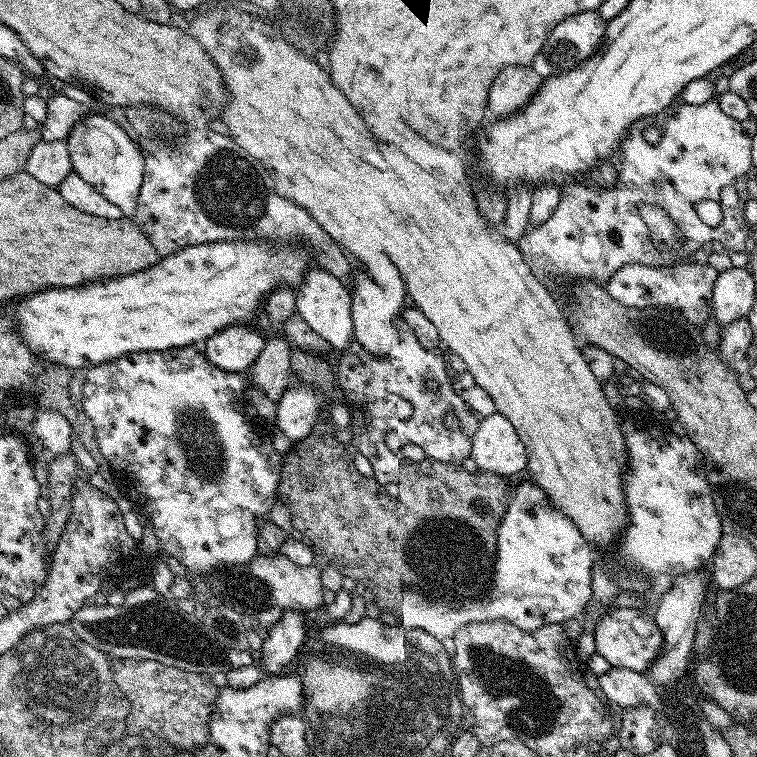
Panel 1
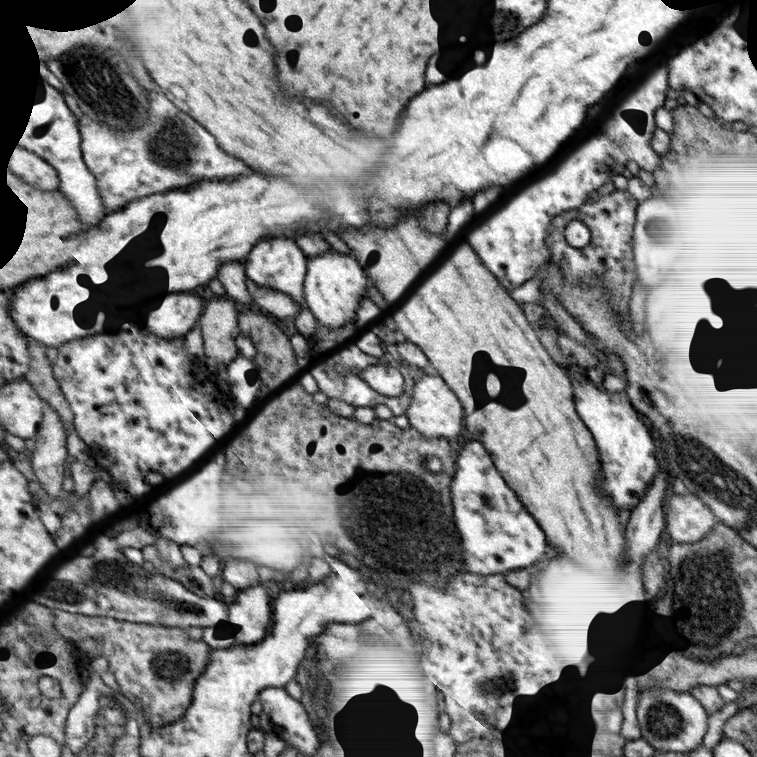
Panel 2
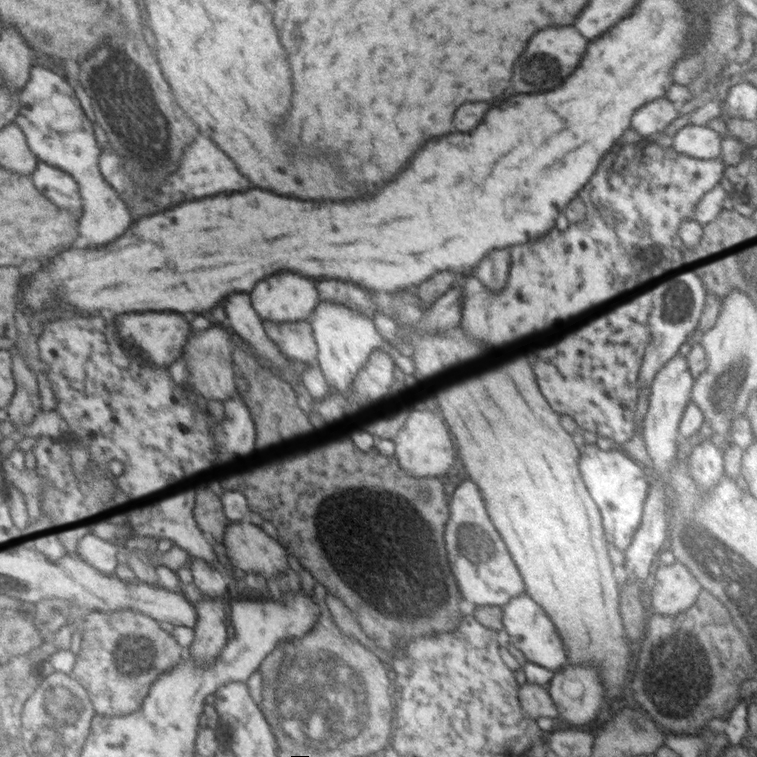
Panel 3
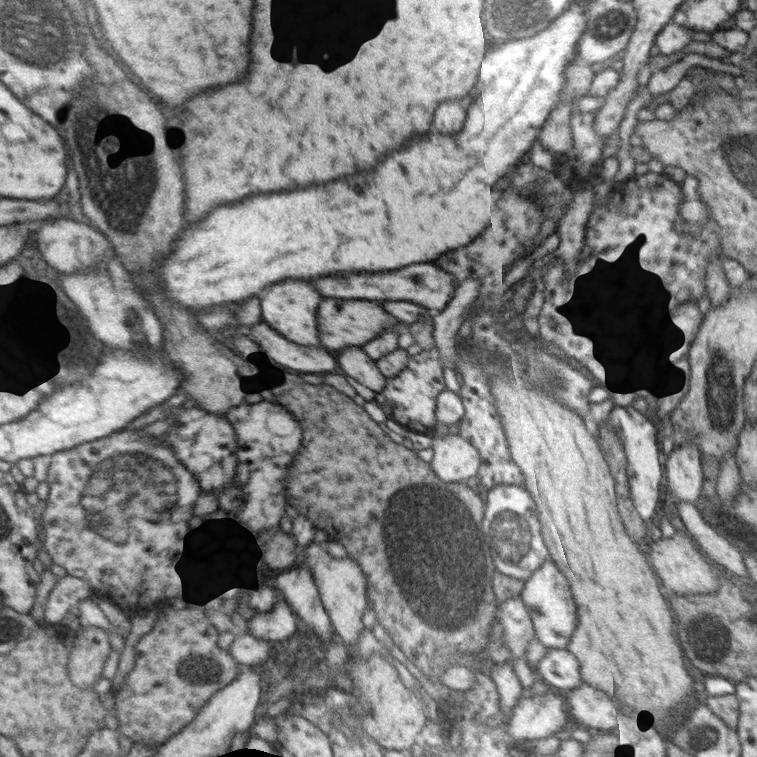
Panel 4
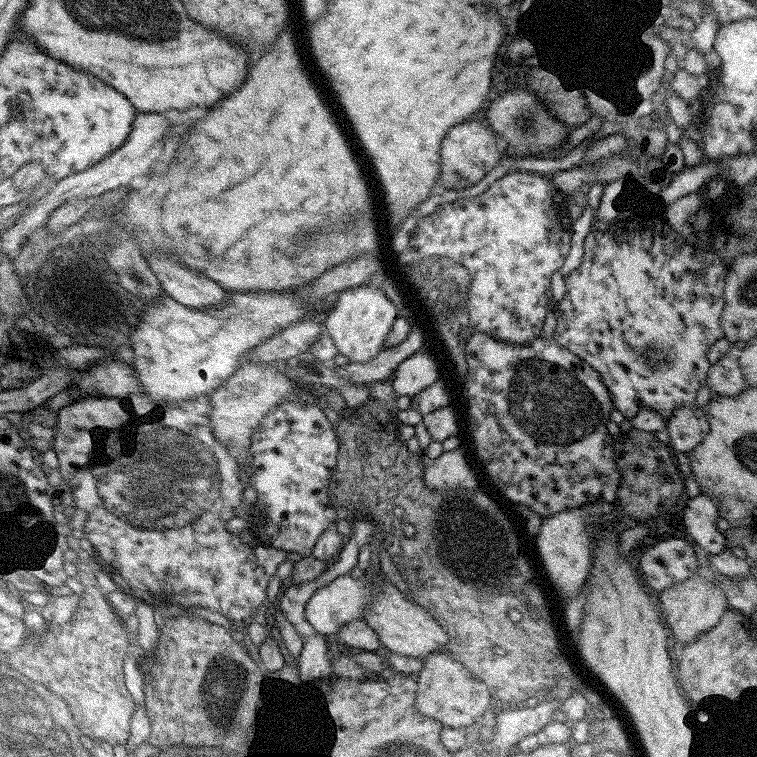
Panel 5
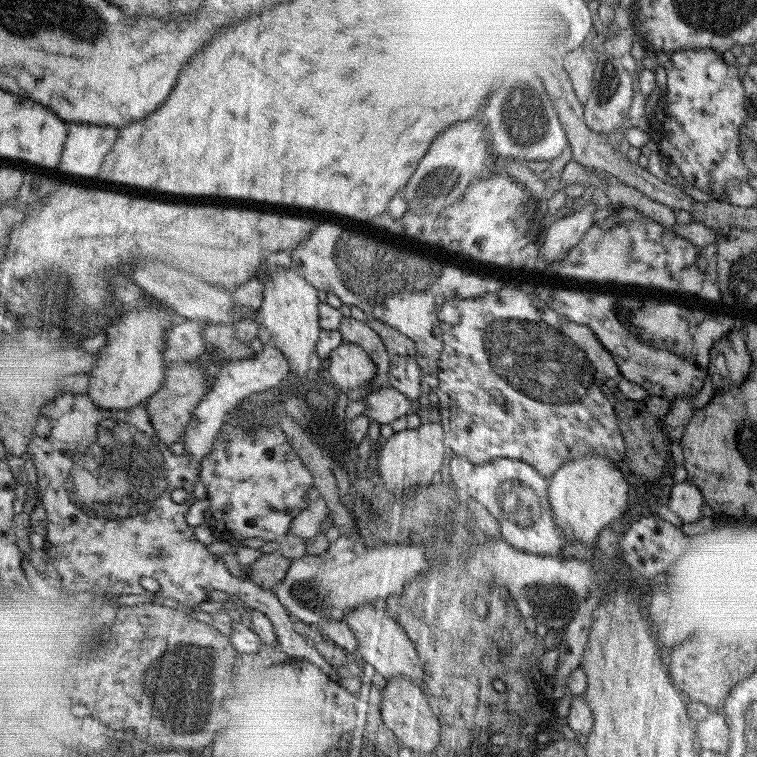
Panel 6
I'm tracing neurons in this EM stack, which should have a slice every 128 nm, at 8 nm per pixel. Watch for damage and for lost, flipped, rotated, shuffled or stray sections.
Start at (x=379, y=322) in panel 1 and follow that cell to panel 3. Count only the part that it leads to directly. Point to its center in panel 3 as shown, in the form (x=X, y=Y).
(x=345, y=338)

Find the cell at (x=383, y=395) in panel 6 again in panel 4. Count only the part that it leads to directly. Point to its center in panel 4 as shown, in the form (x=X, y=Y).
(x=452, y=408)

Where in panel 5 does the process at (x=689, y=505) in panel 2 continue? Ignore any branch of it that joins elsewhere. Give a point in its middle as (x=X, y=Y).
(x=694, y=606)

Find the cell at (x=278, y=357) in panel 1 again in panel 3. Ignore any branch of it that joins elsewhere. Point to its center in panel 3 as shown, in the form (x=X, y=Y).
(x=209, y=357)

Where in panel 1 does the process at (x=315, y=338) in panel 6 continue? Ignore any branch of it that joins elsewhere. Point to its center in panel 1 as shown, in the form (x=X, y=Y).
(x=324, y=304)

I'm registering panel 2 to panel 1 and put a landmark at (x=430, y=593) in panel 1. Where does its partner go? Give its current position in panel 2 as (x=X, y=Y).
(x=382, y=556)

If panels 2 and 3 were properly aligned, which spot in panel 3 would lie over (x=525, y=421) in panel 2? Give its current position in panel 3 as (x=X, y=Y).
(x=519, y=462)

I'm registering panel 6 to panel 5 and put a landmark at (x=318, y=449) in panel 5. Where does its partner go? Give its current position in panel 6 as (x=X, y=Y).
(x=267, y=440)

